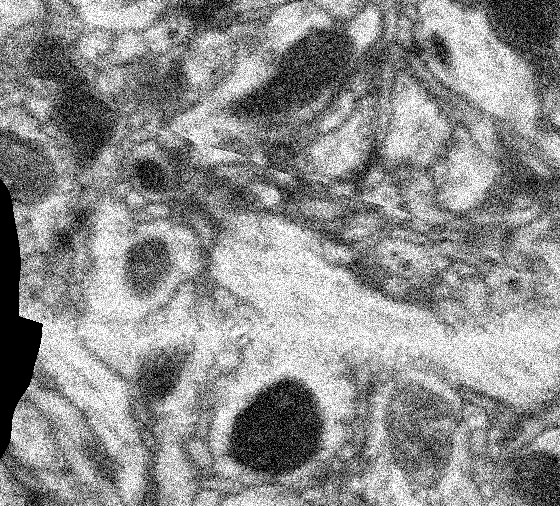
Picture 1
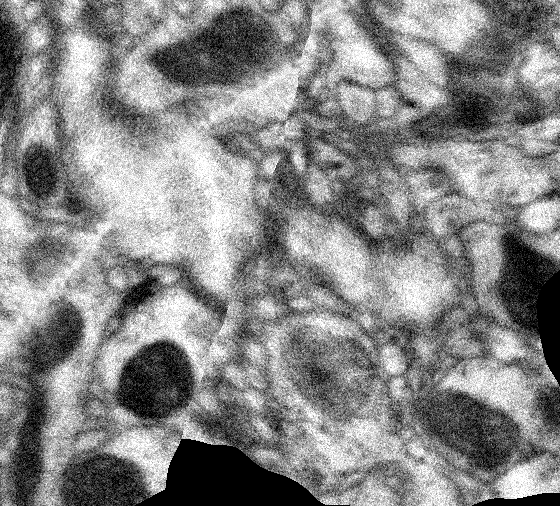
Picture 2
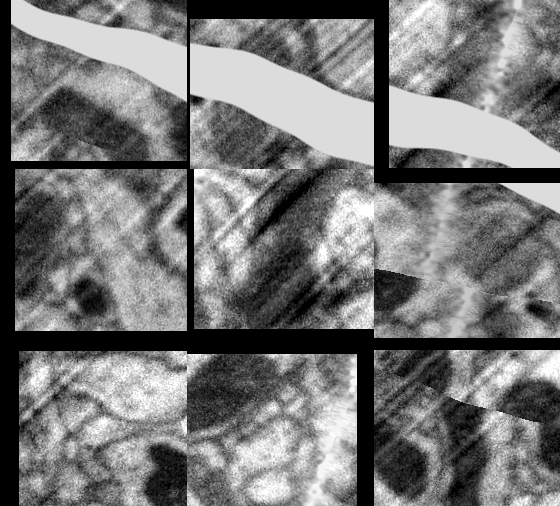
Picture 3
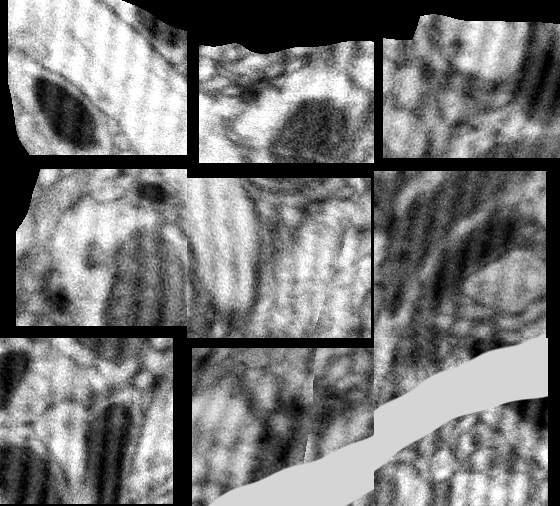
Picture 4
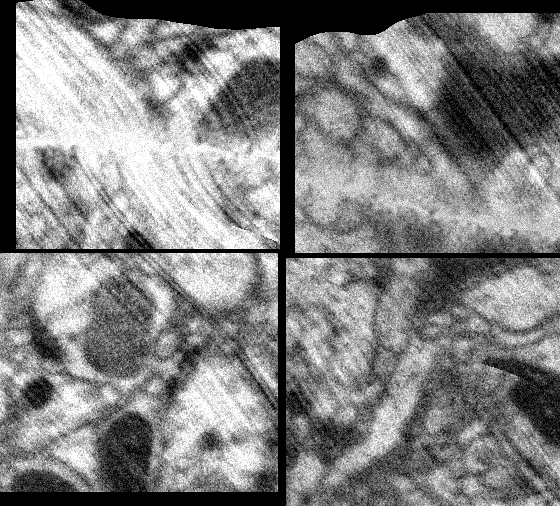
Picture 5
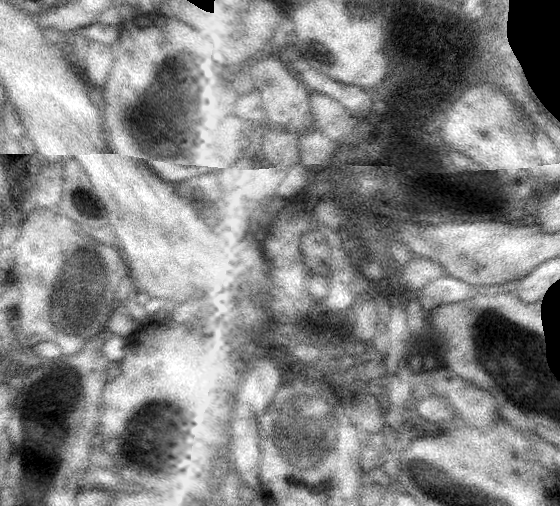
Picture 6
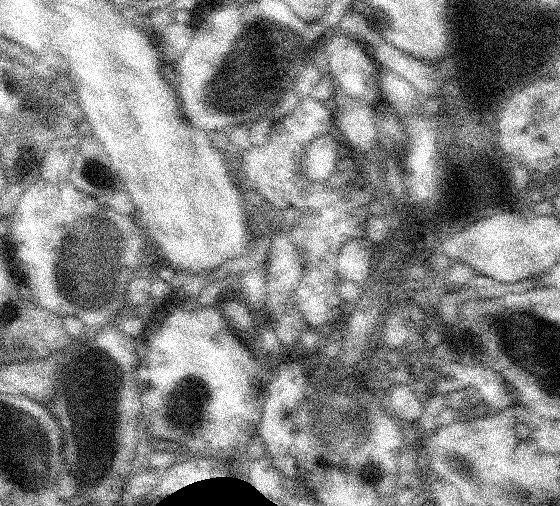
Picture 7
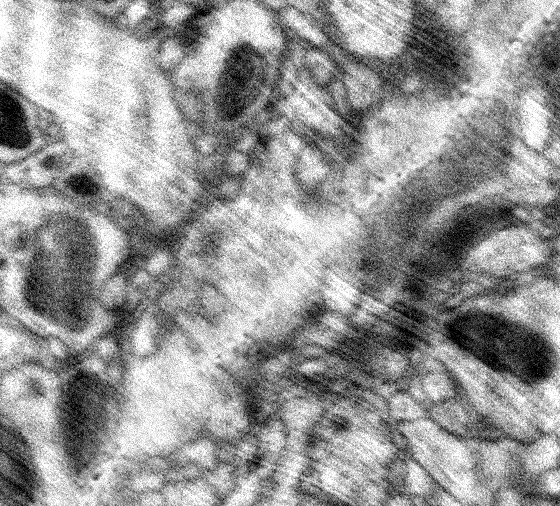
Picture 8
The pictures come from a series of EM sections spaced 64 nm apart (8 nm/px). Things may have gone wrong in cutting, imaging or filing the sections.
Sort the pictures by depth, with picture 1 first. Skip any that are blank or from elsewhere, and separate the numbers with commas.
1, 2, 3, 6, 7, 5, 4, 8

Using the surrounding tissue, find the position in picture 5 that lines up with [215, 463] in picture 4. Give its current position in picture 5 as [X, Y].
[224, 457]

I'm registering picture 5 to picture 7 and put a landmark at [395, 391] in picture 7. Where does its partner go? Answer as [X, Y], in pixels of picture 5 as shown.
[434, 471]

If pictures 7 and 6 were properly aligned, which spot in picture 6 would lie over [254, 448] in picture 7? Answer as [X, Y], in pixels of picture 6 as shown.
[218, 464]

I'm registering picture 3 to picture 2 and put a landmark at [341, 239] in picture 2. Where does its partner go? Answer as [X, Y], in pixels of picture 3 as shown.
[549, 90]

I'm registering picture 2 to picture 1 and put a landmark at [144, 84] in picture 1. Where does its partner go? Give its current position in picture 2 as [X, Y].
[77, 29]

